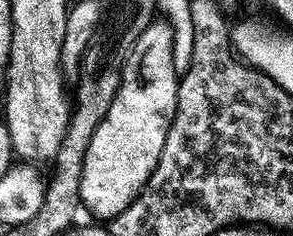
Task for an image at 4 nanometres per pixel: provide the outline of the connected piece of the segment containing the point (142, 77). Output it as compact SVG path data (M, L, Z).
M152 20L137 36L133 48L121 62L121 84L117 88L117 96L113 96L113 104L109 104L109 112L105 112L105 120L97 124L97 132L93 132L93 140L89 140L89 148L85 152L85 160L81 168L81 188L79 200L84 211L92 214L92 219L110 220L129 208L129 204L144 193L151 174L157 168L161 148L165 148L165 136L171 127L171 121L177 108L177 92L180 75L175 73L173 64L173 34L171 25L166 20Z

